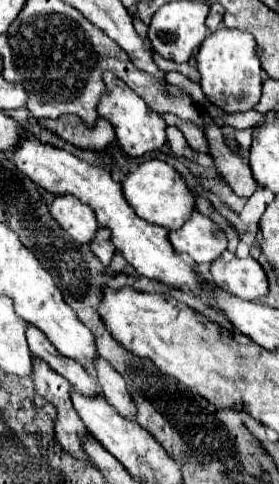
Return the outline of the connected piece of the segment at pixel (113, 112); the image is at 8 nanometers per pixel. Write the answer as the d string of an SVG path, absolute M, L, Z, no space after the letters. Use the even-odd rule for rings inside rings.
M105 73L105 85L109 93L97 105L97 113L115 127L121 149L129 157L143 157L145 153L157 153L167 143L167 135L165 135L167 125L161 121L161 117L155 111L151 111L147 103L113 73Z

